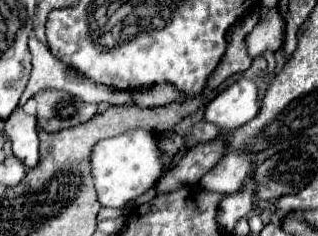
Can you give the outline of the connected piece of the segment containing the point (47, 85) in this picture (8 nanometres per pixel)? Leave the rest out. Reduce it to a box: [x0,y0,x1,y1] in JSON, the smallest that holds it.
[20,37,132,107]

